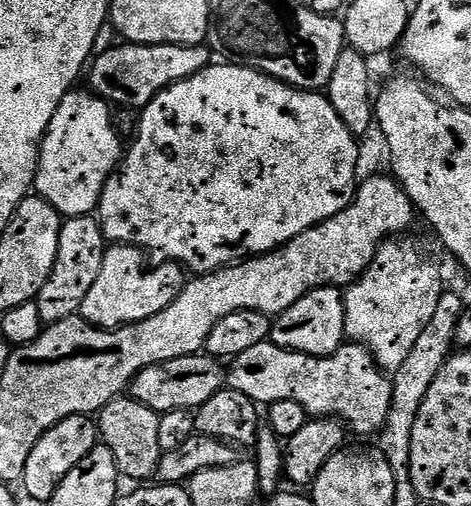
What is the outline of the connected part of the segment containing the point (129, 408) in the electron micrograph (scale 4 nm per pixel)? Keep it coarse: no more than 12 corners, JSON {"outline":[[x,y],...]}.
{"outline":[[129,396],[96,415],[123,479],[153,479],[160,415]]}

